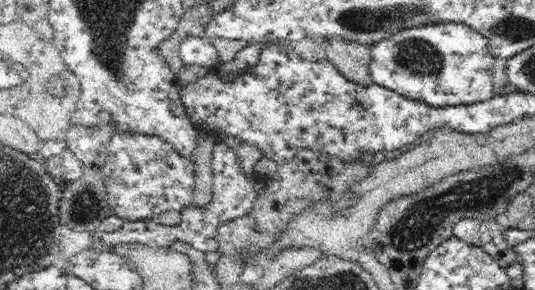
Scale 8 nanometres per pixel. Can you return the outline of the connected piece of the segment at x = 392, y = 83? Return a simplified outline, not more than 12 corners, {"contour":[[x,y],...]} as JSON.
{"contour":[[462,23],[374,44],[373,83],[432,107],[494,97],[488,38]]}

